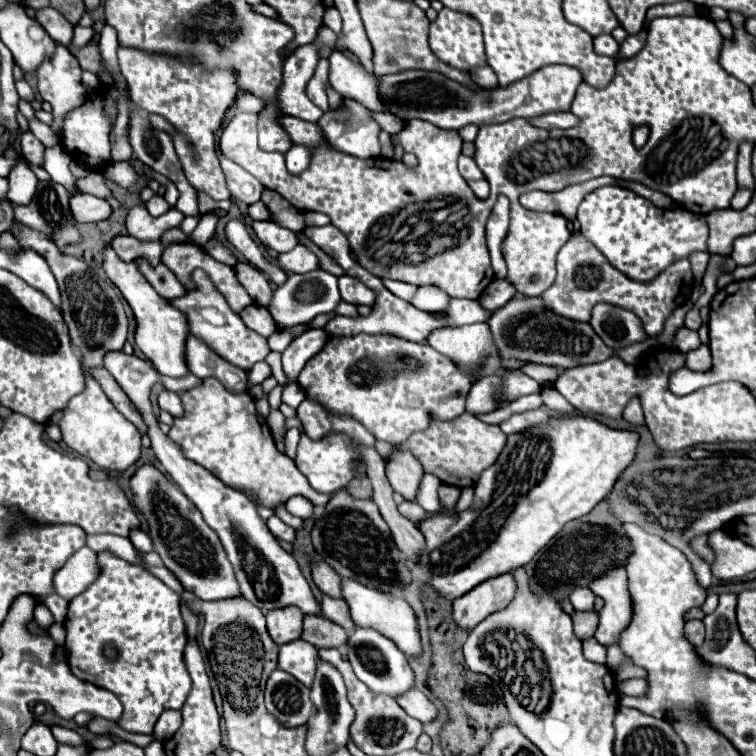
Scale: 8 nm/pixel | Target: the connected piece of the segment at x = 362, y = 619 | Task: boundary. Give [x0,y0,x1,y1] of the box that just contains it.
[341,580,421,656]

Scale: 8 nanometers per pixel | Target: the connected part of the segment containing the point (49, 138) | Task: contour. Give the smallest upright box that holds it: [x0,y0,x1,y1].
[27,118,59,146]

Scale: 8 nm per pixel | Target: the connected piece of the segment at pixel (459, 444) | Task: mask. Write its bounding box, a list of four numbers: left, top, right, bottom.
[405,412,507,488]

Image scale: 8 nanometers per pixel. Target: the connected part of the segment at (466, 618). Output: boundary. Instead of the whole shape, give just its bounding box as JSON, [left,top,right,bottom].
[453,574,515,630]

